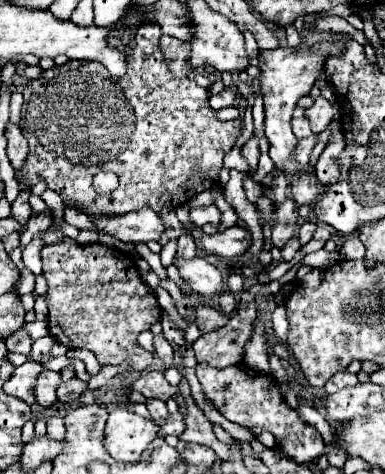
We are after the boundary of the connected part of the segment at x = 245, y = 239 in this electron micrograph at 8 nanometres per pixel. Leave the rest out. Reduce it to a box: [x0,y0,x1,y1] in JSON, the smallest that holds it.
[193,226,251,258]

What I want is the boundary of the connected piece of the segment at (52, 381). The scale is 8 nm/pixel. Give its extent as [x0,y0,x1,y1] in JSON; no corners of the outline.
[35,370,61,406]

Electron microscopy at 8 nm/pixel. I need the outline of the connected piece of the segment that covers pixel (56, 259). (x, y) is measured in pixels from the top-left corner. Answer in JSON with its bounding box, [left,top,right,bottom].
[41,238,161,372]

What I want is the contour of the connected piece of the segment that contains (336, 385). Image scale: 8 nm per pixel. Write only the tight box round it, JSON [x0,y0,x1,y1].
[325,370,357,394]

